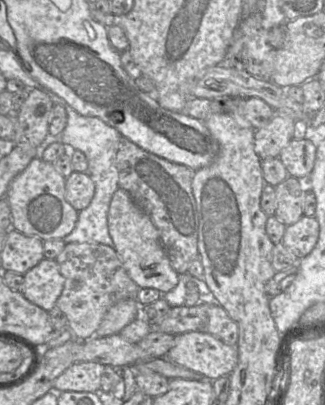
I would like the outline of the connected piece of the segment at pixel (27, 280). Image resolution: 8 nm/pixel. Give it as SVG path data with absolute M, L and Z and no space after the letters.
M43 258L24 274L21 293L31 303L50 311L60 297L65 279L55 260Z

